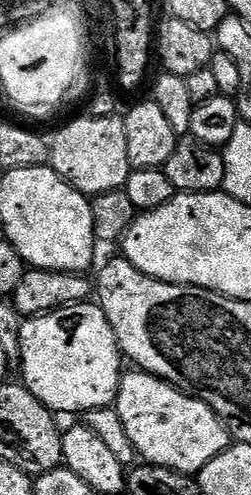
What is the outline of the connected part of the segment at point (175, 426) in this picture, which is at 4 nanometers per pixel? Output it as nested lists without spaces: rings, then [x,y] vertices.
[[[142,370],[124,371],[114,407],[133,442],[136,457],[144,464],[172,468],[175,472],[198,474],[215,456],[231,447],[233,437],[223,419],[205,402],[169,382]]]

